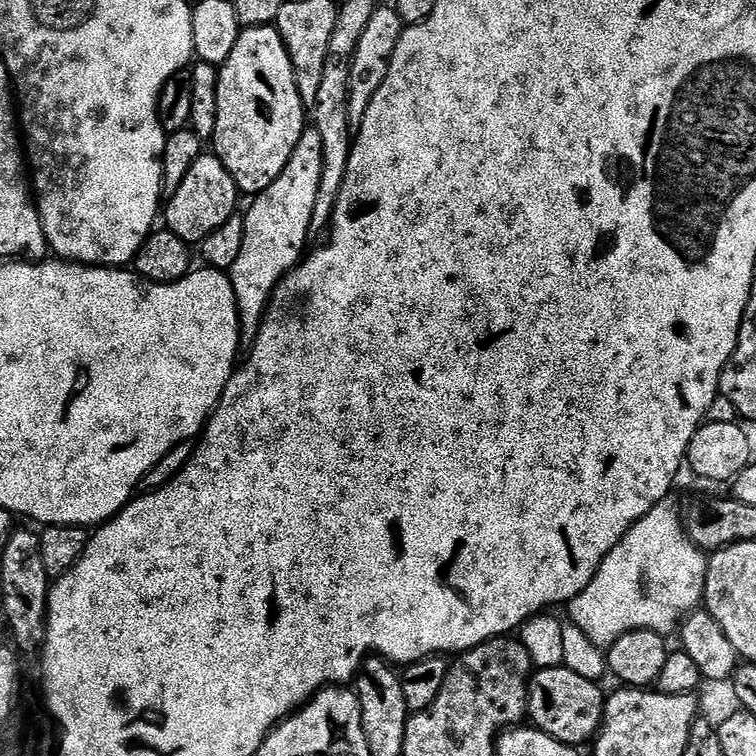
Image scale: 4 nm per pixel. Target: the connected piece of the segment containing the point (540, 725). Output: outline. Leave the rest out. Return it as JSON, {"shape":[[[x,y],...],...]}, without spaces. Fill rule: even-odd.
{"shape":[[[563,666],[533,671],[528,685],[527,719],[540,732],[545,732],[558,742],[584,746],[587,740],[589,743],[595,737],[604,722],[606,692],[600,687],[599,683],[587,681]]]}

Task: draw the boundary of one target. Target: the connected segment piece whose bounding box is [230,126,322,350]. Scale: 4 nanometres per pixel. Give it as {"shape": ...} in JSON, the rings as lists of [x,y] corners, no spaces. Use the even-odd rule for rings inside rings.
{"shape":[[[314,126],[305,127],[302,138],[298,138],[298,146],[294,146],[294,154],[290,154],[290,162],[286,162],[286,170],[278,174],[278,178],[265,192],[259,193],[256,200],[243,213],[244,237],[242,250],[238,253],[238,262],[230,269],[234,298],[240,311],[240,347],[251,350],[260,333],[264,321],[264,311],[272,297],[272,291],[287,272],[291,272],[306,255],[309,247],[308,231],[310,218],[314,218],[314,202],[318,199],[318,188],[322,186],[322,137]]]}

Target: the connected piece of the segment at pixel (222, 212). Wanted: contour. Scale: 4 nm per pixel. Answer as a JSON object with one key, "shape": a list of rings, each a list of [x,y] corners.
{"shape":[[[201,154],[198,162],[190,166],[186,178],[182,178],[182,186],[178,186],[178,190],[167,197],[162,212],[163,223],[165,220],[168,223],[165,224],[167,231],[178,234],[178,238],[185,240],[189,246],[199,245],[200,241],[214,234],[222,222],[237,215],[236,196],[238,189],[230,170],[226,170],[215,154]]]}

